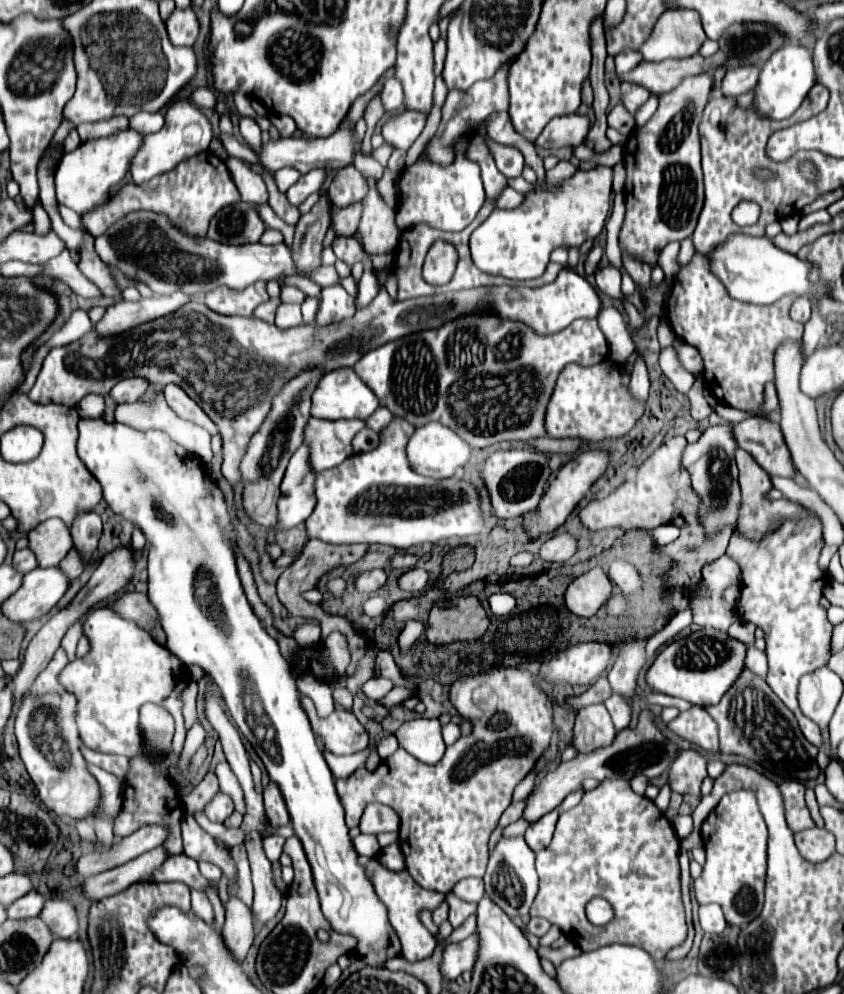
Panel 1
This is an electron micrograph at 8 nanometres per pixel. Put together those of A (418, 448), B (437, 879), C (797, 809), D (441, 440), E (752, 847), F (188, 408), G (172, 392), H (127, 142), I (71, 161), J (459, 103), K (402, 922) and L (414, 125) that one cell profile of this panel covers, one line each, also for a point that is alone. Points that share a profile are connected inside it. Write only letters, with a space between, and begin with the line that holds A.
A D
B
C
E
F G
H I
J
K
L

